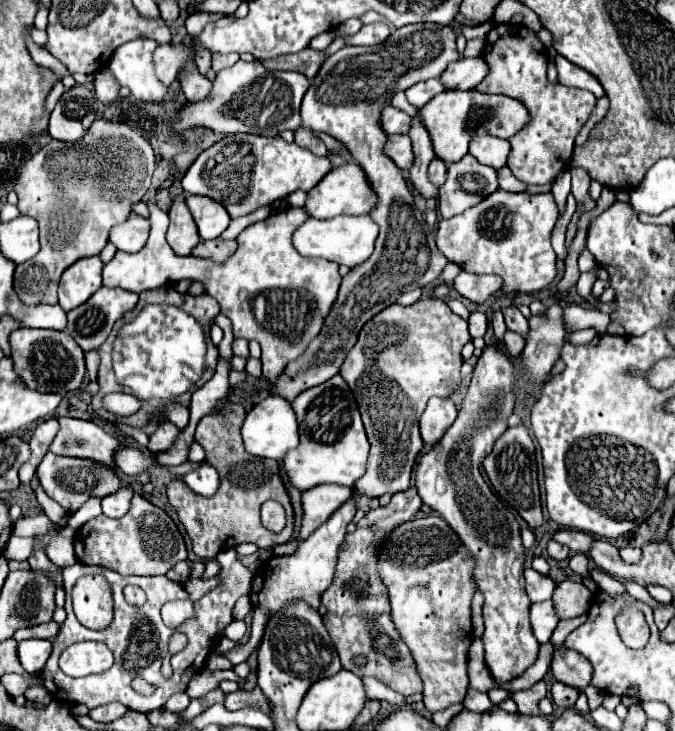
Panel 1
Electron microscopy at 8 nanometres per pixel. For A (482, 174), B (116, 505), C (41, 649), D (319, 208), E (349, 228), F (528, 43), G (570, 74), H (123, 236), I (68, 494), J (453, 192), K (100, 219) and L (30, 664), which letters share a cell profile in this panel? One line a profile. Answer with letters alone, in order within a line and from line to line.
A J
B
C L
D
E
F
G
H
I
K

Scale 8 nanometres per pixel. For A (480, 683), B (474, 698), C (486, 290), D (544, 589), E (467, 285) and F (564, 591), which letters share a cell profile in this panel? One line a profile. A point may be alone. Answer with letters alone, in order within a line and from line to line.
A
B
C E
D
F

